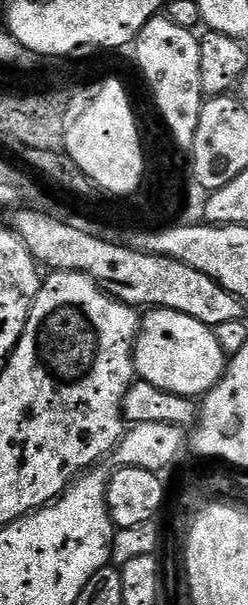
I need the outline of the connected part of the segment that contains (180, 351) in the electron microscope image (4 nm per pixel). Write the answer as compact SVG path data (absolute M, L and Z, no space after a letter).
M154 308L146 313L137 341L133 343L136 375L151 382L151 386L159 386L159 390L167 390L171 394L204 397L221 381L227 367L227 352L225 356L218 333L208 324L170 308Z

